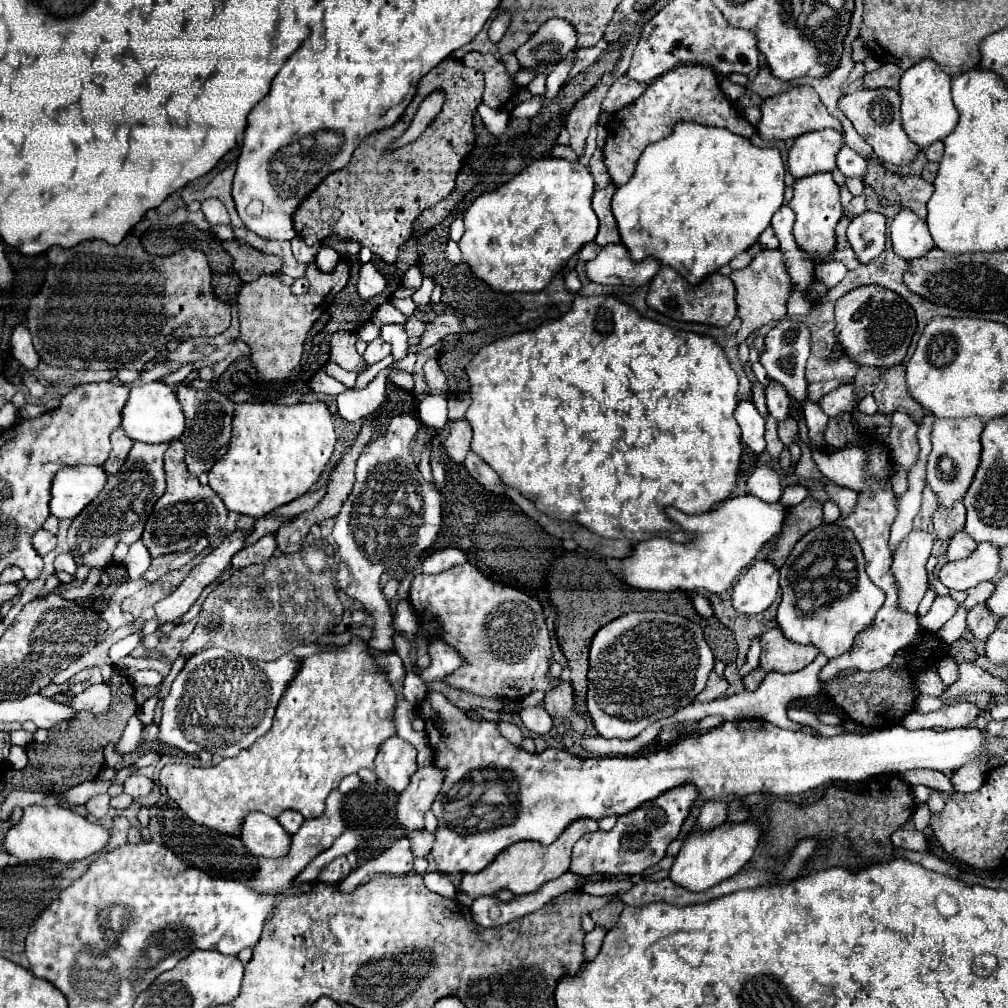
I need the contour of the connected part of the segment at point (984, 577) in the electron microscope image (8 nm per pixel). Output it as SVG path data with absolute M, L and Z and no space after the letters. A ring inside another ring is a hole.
M980 543L978 549L960 561L946 563L938 577L940 581L954 591L968 591L982 581L994 581L1000 573L1000 549L992 543Z

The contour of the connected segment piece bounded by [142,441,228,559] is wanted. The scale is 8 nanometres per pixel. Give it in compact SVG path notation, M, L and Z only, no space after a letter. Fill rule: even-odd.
M180 441L170 443L170 449L166 451L164 457L164 469L166 469L166 483L168 483L166 493L156 501L154 507L160 509L154 509L142 533L142 541L148 547L152 559L166 553L186 551L202 535L208 537L222 531L228 515L228 509L224 507L222 499L210 487L202 487L200 481L188 473L184 463L184 447ZM168 507L172 507L172 511Z

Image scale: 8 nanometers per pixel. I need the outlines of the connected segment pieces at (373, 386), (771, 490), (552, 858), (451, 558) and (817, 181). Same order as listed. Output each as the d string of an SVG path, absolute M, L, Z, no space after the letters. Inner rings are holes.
M395 362L383 369L382 373L378 373L378 377L366 387L348 387L346 391L342 391L336 397L340 417L344 417L346 421L360 421L364 417L374 415L386 401L387 374L394 370L399 370Z
M770 465L758 467L746 481L746 493L754 495L766 503L778 503L782 497L780 473Z
M576 819L570 827L566 827L566 831L560 835L560 839L556 839L550 845L542 845L542 843L534 843L534 841L520 841L514 843L510 847L506 847L506 851L498 853L498 857L494 859L494 863L490 863L490 867L482 869L480 873L466 873L462 877L460 883L460 891L468 893L472 899L480 897L480 895L496 895L502 889L510 889L514 895L524 895L524 893L534 893L538 891L544 883L560 877L562 873L568 871L570 867L570 855L572 855L572 847L574 843L588 831L596 831L598 823L594 819Z
M438 549L434 553L430 553L424 561L422 561L422 571L424 573L440 573L444 569L450 569L458 563L464 563L466 555L460 549Z
M818 173L808 175L806 179L798 179L794 183L794 197L790 201L790 209L796 213L796 225L794 225L794 237L802 251L814 253L814 255L828 255L834 245L834 229L842 217L842 205L840 205L840 187L832 179L832 173Z

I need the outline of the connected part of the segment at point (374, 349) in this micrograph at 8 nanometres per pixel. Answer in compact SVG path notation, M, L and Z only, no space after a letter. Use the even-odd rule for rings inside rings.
M376 337L374 341L368 343L368 349L364 351L364 359L366 359L366 363L374 365L374 363L382 361L390 353L392 353L392 345L386 343L382 337Z

